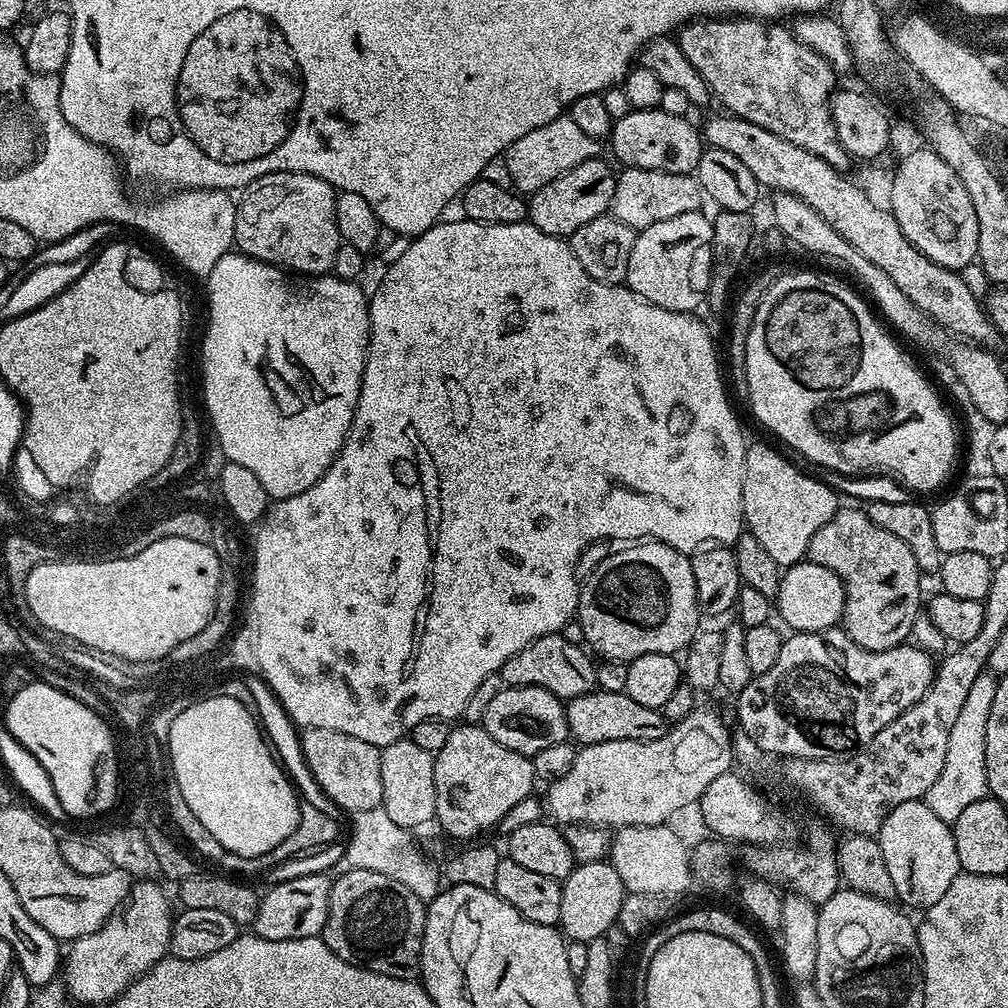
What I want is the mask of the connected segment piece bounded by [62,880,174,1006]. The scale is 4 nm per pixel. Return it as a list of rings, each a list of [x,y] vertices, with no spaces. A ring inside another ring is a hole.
[[[156,880],[133,883],[128,899],[94,934],[71,941],[62,960],[62,983],[71,999],[80,1004],[106,1006],[117,1000],[140,976],[169,955],[174,911]]]

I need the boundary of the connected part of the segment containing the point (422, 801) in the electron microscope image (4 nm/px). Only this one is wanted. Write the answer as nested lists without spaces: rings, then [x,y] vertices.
[[[405,738],[386,746],[380,753],[382,766],[382,807],[386,814],[398,826],[409,830],[417,830],[423,824],[432,824],[436,819],[436,791],[434,790],[434,756],[433,753],[414,746],[410,738]]]

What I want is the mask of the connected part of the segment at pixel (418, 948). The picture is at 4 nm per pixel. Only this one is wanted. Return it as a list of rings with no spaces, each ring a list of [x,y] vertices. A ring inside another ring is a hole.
[[[348,868],[332,880],[322,939],[338,958],[354,966],[390,974],[390,978],[416,980],[420,974],[425,926],[426,904],[414,890],[406,890],[402,882],[378,874],[378,870]]]

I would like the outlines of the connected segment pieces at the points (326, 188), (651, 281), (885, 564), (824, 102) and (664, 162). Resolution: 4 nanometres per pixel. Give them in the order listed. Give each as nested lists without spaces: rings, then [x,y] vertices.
[[[268,172],[262,178],[250,182],[239,193],[235,247],[246,256],[252,256],[267,264],[275,264],[277,268],[291,270],[305,277],[331,273],[335,255],[342,245],[336,221],[336,193],[337,189],[317,176],[301,172]]]
[[[697,210],[678,214],[678,218],[666,218],[666,222],[654,222],[654,226],[646,226],[636,233],[634,250],[630,250],[630,266],[626,286],[654,306],[662,306],[671,312],[697,311],[699,304],[705,303],[708,295],[708,284],[712,278],[711,234],[712,220]]]
[[[841,507],[810,538],[807,559],[818,566],[826,566],[826,570],[834,570],[844,587],[844,619],[842,627],[845,634],[858,646],[862,646],[871,652],[881,652],[897,648],[905,643],[912,635],[914,618],[921,615],[922,600],[920,604],[920,579],[922,573],[918,562],[914,562],[914,554],[910,546],[902,542],[890,530],[882,530],[882,526],[875,524],[863,507]]]
[[[701,18],[693,20],[679,29],[678,43],[682,54],[686,54],[686,58],[690,58],[690,62],[698,70],[698,74],[702,74],[702,78],[708,83],[709,93],[715,99],[717,96],[728,107],[725,109],[731,115],[746,118],[746,122],[754,122],[754,126],[762,126],[762,130],[770,130],[770,134],[778,134],[778,138],[786,138],[786,142],[794,142],[794,146],[802,146],[802,150],[810,150],[810,154],[822,158],[831,168],[844,170],[844,167],[850,163],[849,154],[838,138],[836,119],[832,116],[832,97],[838,88],[838,85],[836,85],[838,74],[832,69],[830,62],[826,62],[826,58],[822,58],[822,54],[818,54],[814,50],[810,50],[810,46],[798,42],[796,35],[785,27],[783,23],[749,20],[747,18]]]
[[[637,108],[630,111],[621,120],[616,120],[612,125],[610,145],[612,152],[621,160],[624,168],[641,168],[642,170],[662,170],[670,174],[692,174],[695,173],[698,162],[705,150],[702,132],[699,127],[691,124],[688,116],[678,114],[666,114],[658,108]]]

